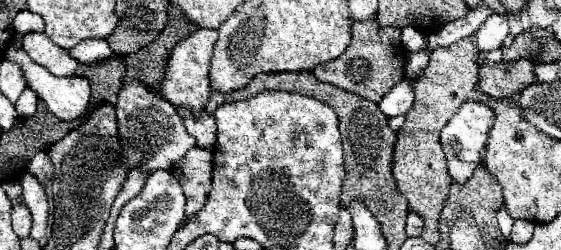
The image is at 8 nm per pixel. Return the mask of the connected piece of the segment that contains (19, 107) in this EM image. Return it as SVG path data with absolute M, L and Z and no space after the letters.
M26 88L26 90L20 94L18 102L16 102L16 112L18 112L18 116L34 116L36 104L38 104L36 92L30 90L30 88Z

